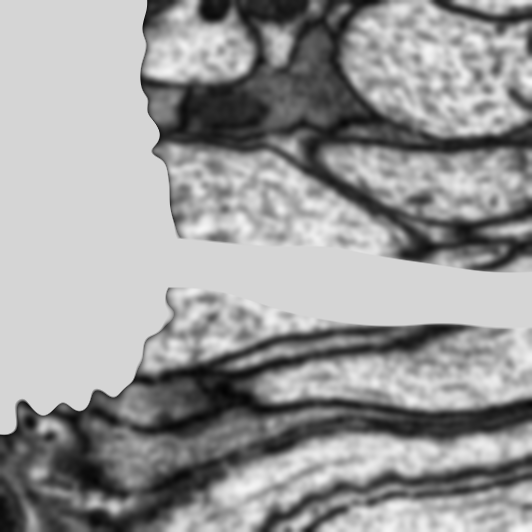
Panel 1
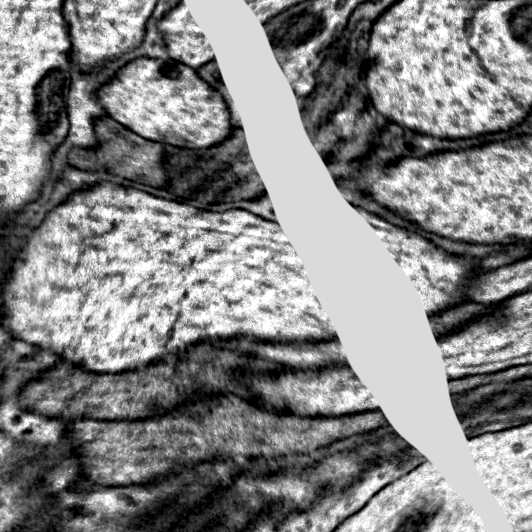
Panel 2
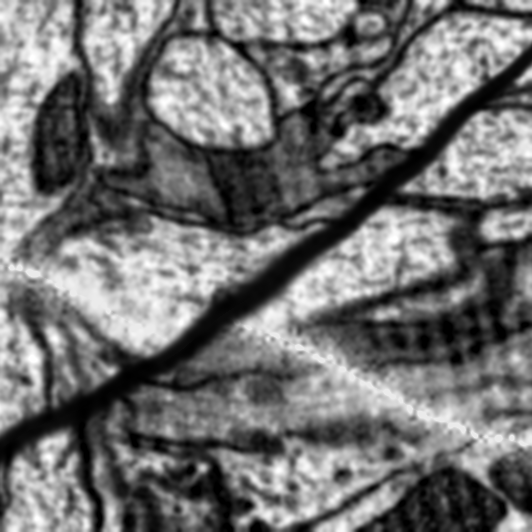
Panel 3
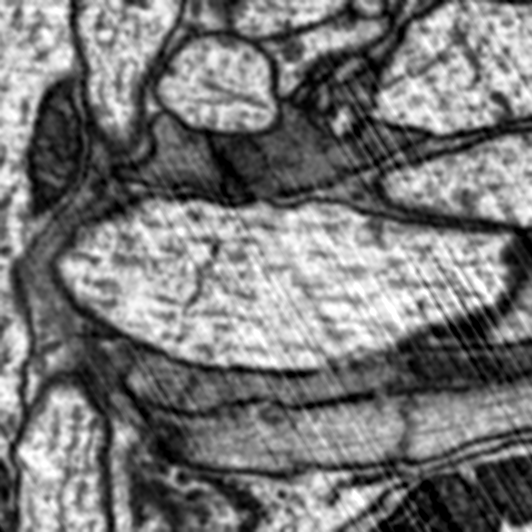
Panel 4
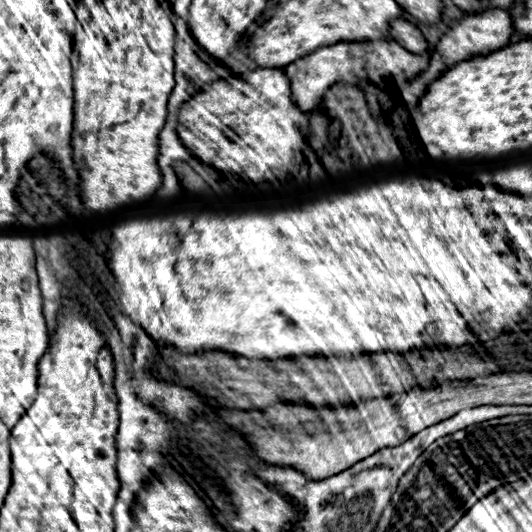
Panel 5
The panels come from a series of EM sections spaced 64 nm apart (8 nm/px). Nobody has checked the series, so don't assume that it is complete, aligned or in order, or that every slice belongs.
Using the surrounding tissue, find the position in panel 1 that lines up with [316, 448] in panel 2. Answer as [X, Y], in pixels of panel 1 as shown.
[335, 427]

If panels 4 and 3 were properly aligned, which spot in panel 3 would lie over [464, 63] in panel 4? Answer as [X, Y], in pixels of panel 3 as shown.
[467, 79]

